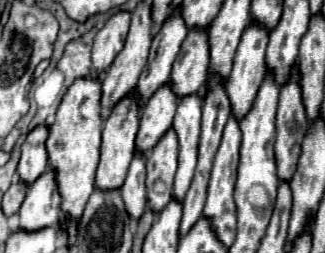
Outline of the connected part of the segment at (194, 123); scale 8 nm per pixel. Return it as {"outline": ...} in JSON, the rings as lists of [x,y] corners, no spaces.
{"outline":[[[189,94],[179,100],[177,114],[173,120],[173,128],[179,136],[179,168],[175,174],[173,194],[177,200],[183,200],[189,184],[193,180],[193,172],[197,166],[197,146],[199,146],[199,130],[201,130],[201,94]]]}

